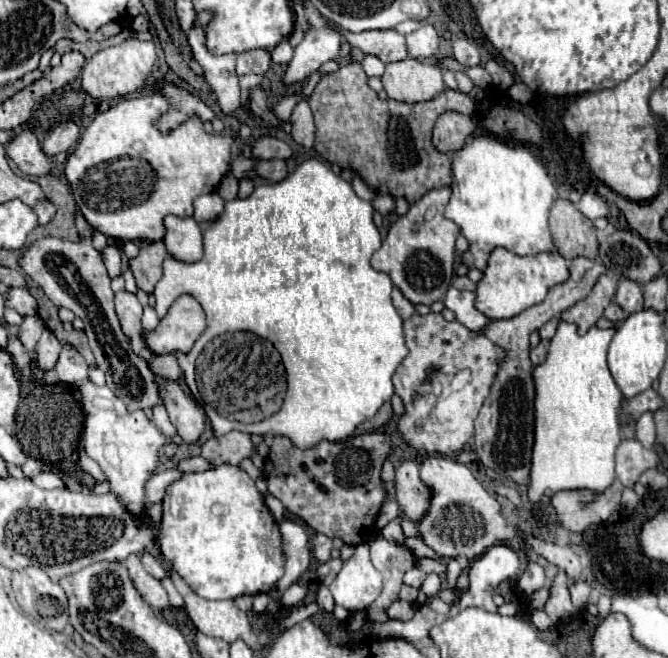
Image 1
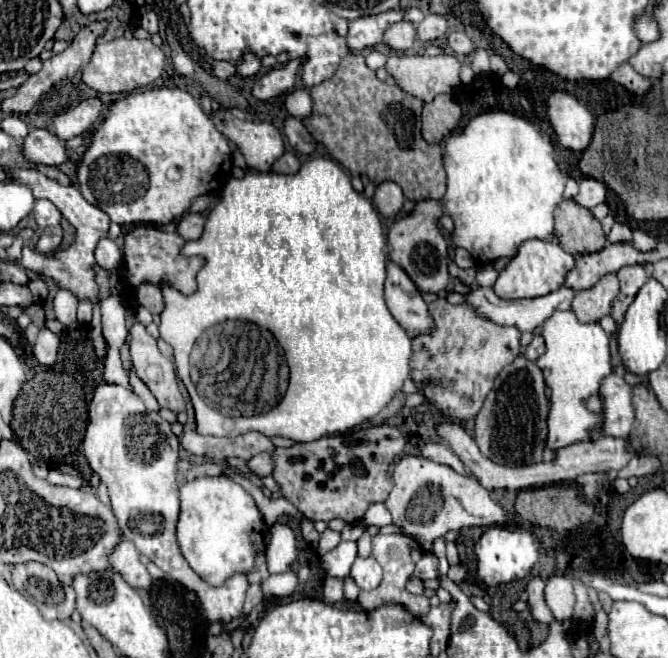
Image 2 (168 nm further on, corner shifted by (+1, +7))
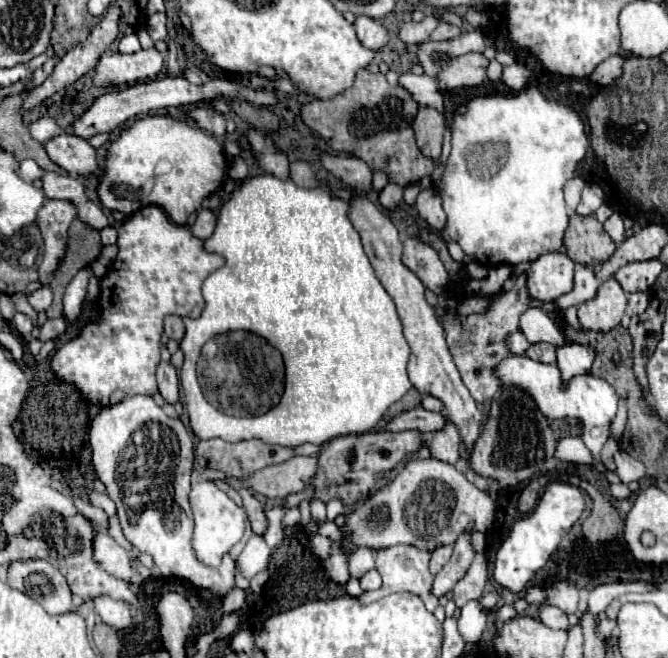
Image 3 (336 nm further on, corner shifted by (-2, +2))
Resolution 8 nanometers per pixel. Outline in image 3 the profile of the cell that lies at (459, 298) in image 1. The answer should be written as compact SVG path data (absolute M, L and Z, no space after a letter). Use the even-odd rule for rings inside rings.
M577 265L577 267L575 267L575 273L577 273L577 275L575 275L573 291L561 295L561 297L555 301L555 305L557 305L559 309L563 309L563 311L565 311L567 307L581 305L581 303L593 299L595 293L597 293L597 289L599 289L599 285L601 285L601 281L595 277L593 269L589 269L589 267L585 267L585 265Z

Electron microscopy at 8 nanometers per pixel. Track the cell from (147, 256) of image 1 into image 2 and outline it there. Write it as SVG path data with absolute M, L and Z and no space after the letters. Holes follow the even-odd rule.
M142 284L138 290L136 290L136 300L140 306L144 306L150 314L160 314L164 310L164 298L162 298L162 292L152 286L152 284Z

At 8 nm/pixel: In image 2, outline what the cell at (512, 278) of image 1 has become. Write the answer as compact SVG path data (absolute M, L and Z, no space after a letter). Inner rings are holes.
M528 240L518 248L518 254L510 260L510 264L498 274L498 280L494 284L494 292L500 298L538 298L552 290L558 290L566 274L574 266L574 256L564 252L560 244L556 242L544 242L544 240Z

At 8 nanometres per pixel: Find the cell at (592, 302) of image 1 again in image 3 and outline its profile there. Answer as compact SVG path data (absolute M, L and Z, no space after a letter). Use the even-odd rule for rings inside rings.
M611 277L601 283L597 297L579 305L579 321L587 331L609 331L619 325L627 305L627 295Z

